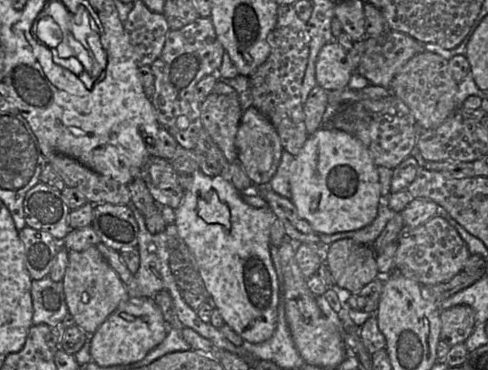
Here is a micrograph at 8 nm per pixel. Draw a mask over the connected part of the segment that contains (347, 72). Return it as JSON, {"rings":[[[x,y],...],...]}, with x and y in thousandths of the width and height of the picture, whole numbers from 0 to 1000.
{"rings":[[[689,108],[658,130],[645,186],[650,230],[672,249],[713,238],[723,192],[711,165],[711,141]]]}

